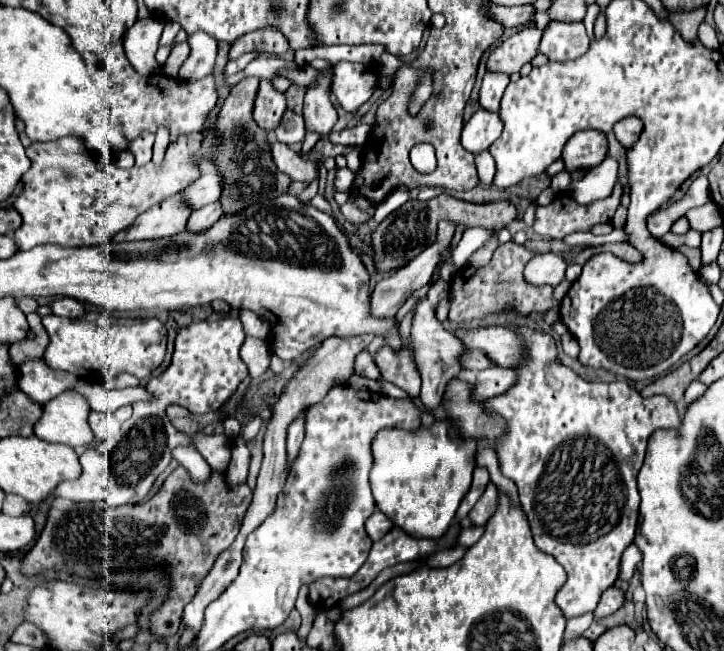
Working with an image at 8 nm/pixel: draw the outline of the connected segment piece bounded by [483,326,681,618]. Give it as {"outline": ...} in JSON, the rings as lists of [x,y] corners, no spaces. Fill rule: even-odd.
{"outline":[[[517,326],[517,334],[523,340],[523,362],[515,366],[519,380],[515,382],[515,388],[509,388],[503,392],[503,396],[483,400],[483,408],[487,414],[499,414],[507,424],[505,434],[495,442],[499,468],[503,476],[511,478],[519,488],[519,500],[529,518],[535,546],[551,554],[567,574],[567,580],[559,588],[555,602],[563,610],[565,618],[571,618],[595,610],[601,592],[613,586],[617,580],[621,552],[633,542],[637,530],[637,472],[643,466],[647,440],[657,428],[677,428],[681,416],[669,398],[643,398],[623,380],[603,384],[585,382],[579,378],[571,368],[559,362],[553,330]],[[579,436],[593,438],[595,446],[563,446]]]}

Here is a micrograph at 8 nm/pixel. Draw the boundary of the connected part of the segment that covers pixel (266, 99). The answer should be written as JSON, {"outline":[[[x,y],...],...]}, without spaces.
{"outline":[[[261,80],[257,100],[255,100],[255,122],[265,130],[275,130],[283,112],[285,112],[285,96],[277,92],[269,80]]]}

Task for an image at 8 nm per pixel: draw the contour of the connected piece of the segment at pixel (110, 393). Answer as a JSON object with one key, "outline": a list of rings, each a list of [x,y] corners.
{"outline":[[[123,373],[115,376],[114,384],[88,383],[79,380],[79,386],[75,386],[77,392],[87,396],[91,404],[91,412],[105,412],[115,414],[117,408],[125,404],[133,404],[137,400],[149,400],[153,394],[147,392],[145,386],[132,386],[124,388],[124,380],[131,380],[131,374]]]}

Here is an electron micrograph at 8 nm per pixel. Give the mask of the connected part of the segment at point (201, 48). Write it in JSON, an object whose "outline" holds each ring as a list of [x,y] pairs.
{"outline":[[[195,32],[187,38],[191,46],[189,58],[183,62],[179,70],[181,80],[201,80],[203,76],[209,76],[213,66],[215,66],[215,56],[217,56],[217,40],[207,36],[205,32]]]}

